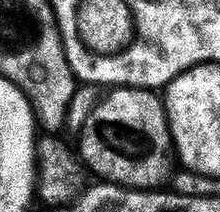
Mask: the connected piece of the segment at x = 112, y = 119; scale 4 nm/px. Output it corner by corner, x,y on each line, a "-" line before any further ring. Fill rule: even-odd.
114,88
105,95
103,101
95,108
93,114
96,124
94,125
94,134
90,135
90,156
88,159
89,165
98,166
99,179
105,180
107,183
116,185
116,186
128,186
131,188
154,188
158,185
161,185
162,182
171,177
172,169
170,170
170,158
175,157
176,151
174,149
174,137
170,135
170,121
166,115
166,104
165,101
155,91
153,90
136,90
133,88

